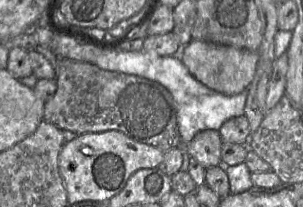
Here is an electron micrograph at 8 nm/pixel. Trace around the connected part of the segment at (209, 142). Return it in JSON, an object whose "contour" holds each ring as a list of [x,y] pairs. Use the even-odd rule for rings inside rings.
{"contour":[[[206,129],[198,132],[185,146],[191,156],[187,172],[197,186],[205,184],[207,168],[221,165],[222,144],[218,130]]]}

